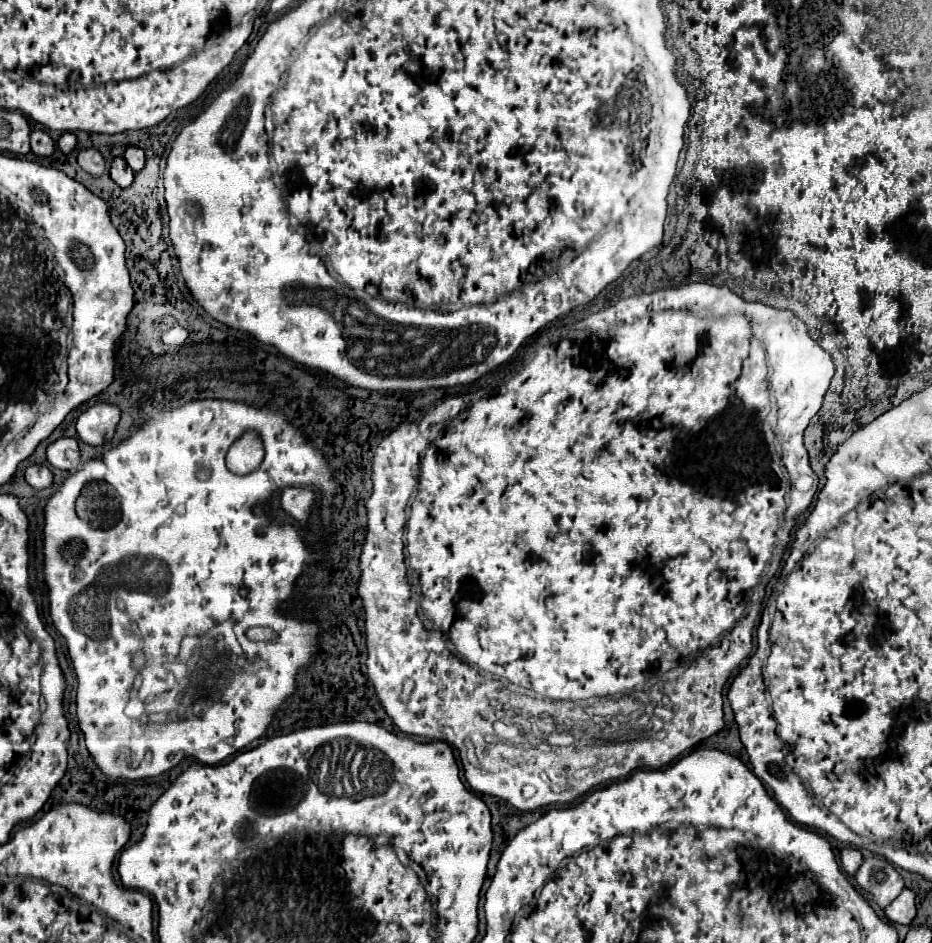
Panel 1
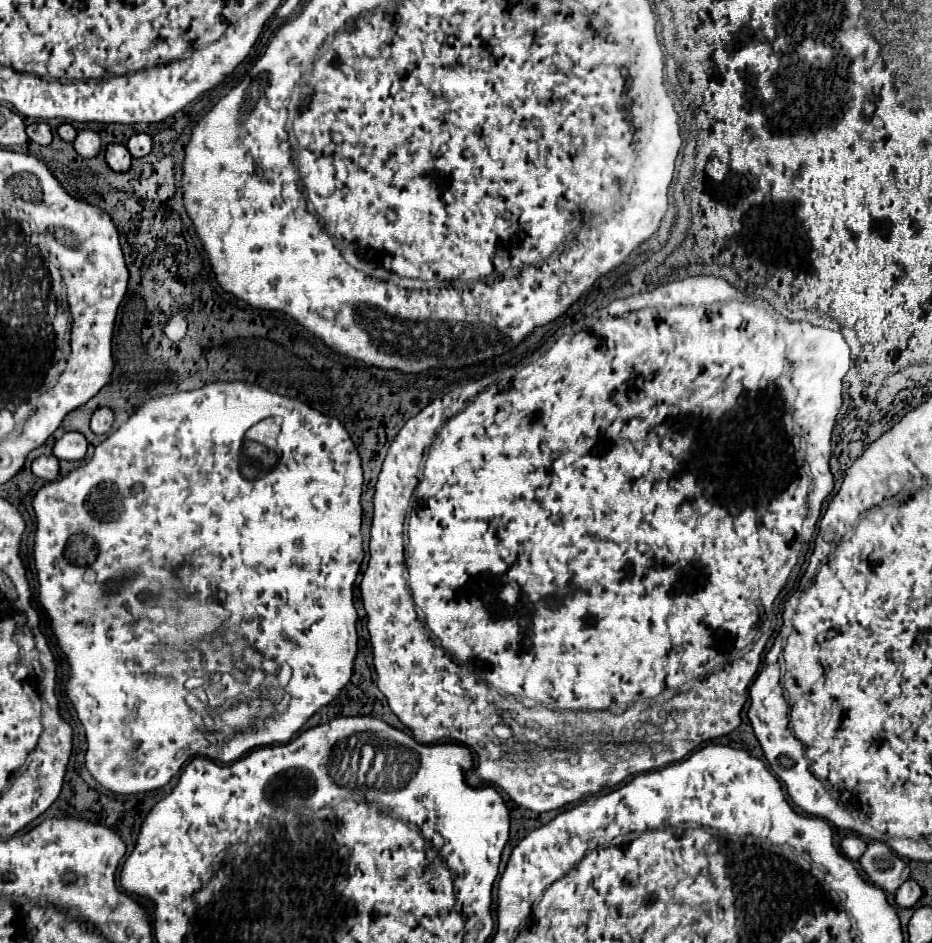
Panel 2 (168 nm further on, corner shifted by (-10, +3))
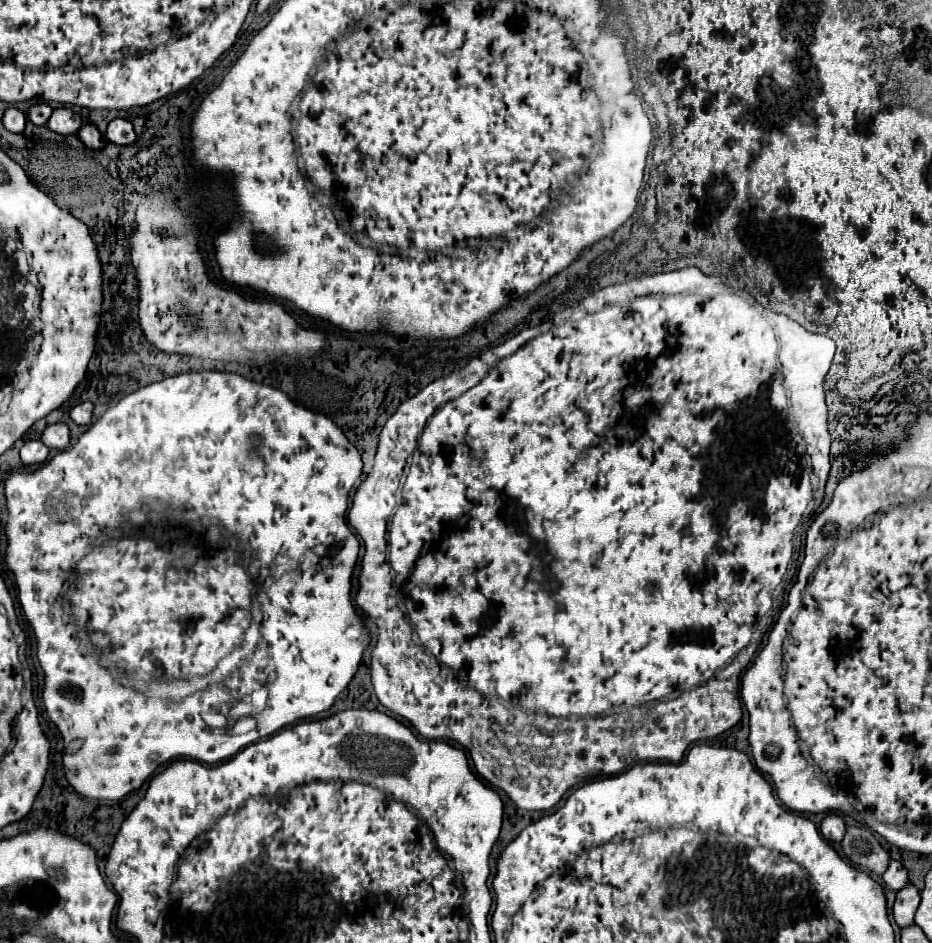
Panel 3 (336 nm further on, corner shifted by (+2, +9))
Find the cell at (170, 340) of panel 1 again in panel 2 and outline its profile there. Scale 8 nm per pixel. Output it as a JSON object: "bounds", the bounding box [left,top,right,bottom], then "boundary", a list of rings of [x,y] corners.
{"bounds":[164,313,186,343],"boundary":[[[178,313],[178,315],[170,317],[170,321],[168,321],[166,327],[164,327],[164,333],[166,333],[166,337],[168,337],[170,341],[178,343],[178,341],[186,335],[186,319],[184,319],[184,315]]]}

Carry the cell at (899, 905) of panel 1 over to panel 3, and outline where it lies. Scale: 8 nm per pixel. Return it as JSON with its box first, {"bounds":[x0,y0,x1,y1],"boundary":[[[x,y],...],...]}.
{"bounds":[882,859,908,891],"boundary":[[[892,859],[888,869],[886,869],[886,873],[882,875],[882,879],[892,891],[900,891],[908,883],[908,871],[898,861]]]}

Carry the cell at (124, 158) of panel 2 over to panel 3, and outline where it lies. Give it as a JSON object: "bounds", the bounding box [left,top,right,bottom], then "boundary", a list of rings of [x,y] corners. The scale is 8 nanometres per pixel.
{"bounds":[78,123,104,149],"boundary":[[[82,123],[82,127],[78,129],[78,137],[90,149],[102,149],[104,147],[104,137],[100,135],[100,131],[92,123]]]}

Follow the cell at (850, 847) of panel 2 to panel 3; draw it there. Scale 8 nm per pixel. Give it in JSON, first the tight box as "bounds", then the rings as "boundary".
{"bounds":[820,813,846,843],"boundary":[[[828,813],[820,825],[820,831],[830,843],[840,843],[846,831],[846,821],[836,813]]]}

